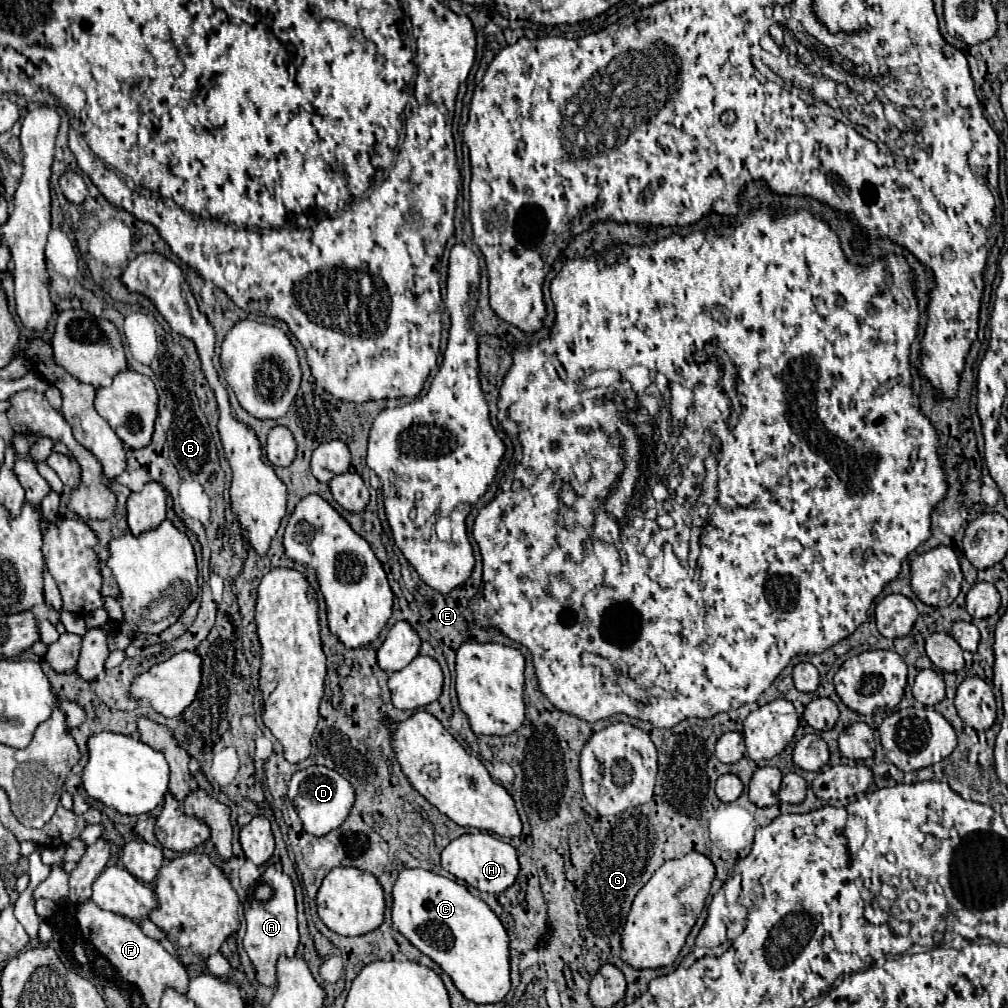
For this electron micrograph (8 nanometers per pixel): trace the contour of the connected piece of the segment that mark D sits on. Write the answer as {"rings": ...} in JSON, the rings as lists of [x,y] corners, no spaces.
{"rings":[[[308,766],[306,770],[298,770],[292,780],[288,782],[288,800],[292,802],[294,810],[298,812],[298,818],[302,822],[302,828],[312,836],[326,836],[330,830],[338,828],[352,804],[354,804],[354,788],[348,780],[344,780],[338,772],[326,768],[326,766]]]}

